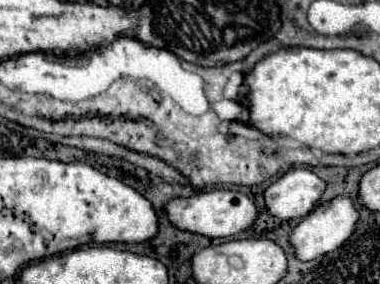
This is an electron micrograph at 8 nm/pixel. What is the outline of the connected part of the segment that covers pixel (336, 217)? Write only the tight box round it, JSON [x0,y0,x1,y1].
[289,197,357,261]

